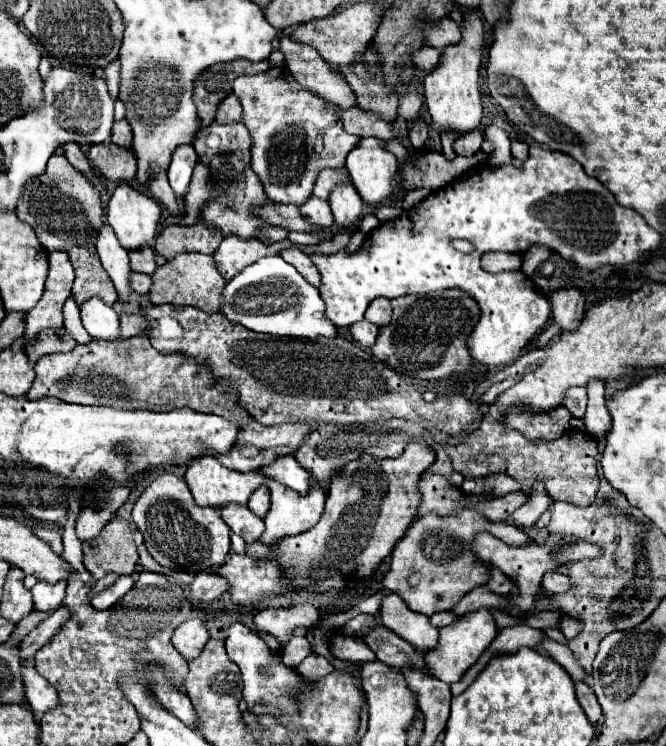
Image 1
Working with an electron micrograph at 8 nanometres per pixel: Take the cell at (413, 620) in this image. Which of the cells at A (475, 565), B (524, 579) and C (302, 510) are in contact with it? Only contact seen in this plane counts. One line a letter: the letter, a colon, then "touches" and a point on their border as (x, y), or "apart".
A: touches (408, 606)
B: apart
C: apart

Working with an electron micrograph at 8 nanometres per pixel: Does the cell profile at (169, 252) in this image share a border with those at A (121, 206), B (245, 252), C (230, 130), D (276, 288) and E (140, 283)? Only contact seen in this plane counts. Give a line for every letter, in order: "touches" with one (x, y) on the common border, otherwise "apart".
A: touches (156, 236)
B: touches (218, 246)
C: touches (213, 227)
D: apart
E: apart

